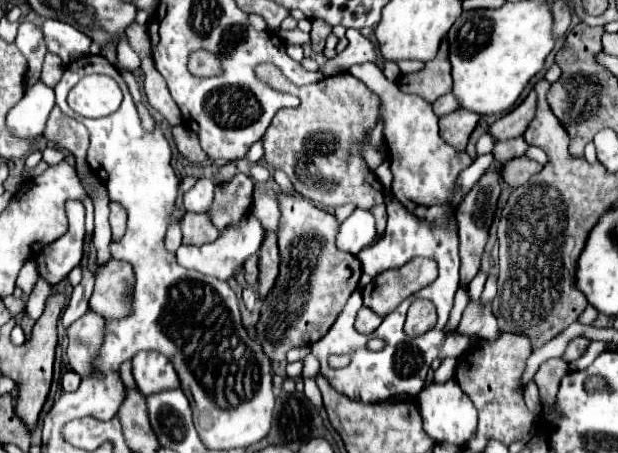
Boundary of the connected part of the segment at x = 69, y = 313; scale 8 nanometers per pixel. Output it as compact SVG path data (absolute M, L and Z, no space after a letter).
M83 260L83 280L79 286L75 286L73 294L71 294L71 300L63 312L63 328L69 328L77 318L83 316L83 312L87 312L89 308L89 296L93 292L93 274L89 272L89 266L87 266L87 260Z

